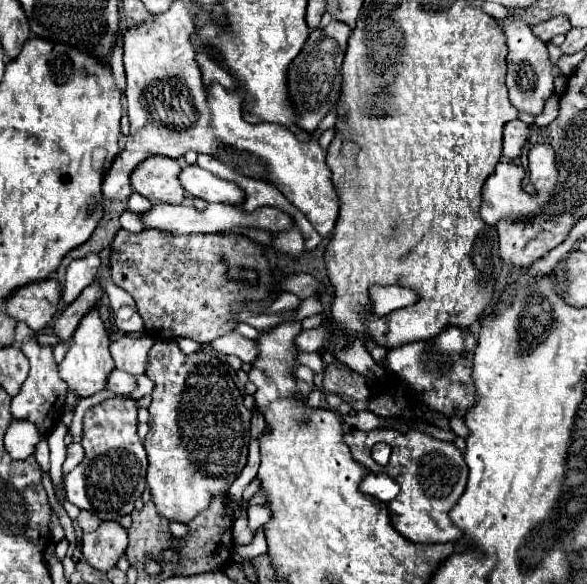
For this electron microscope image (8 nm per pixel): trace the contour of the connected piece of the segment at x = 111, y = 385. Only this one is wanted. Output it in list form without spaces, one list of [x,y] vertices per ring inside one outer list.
[[[114,369],[110,375],[108,375],[108,381],[106,381],[106,389],[114,391],[116,395],[130,395],[136,387],[136,379],[130,375],[130,373],[124,373],[124,371],[118,371]]]

